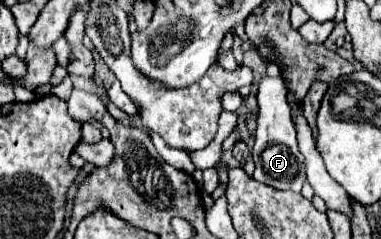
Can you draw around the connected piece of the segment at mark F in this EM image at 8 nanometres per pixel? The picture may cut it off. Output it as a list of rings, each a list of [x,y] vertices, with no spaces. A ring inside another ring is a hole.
[[[281,75],[261,77],[259,87],[257,87],[257,103],[259,103],[257,133],[255,133],[255,145],[251,151],[253,161],[255,161],[253,179],[263,181],[265,185],[271,185],[275,189],[289,189],[289,191],[299,193],[305,181],[305,175],[303,175],[305,159],[297,149],[295,125],[289,113],[289,103],[287,103],[287,85]]]

